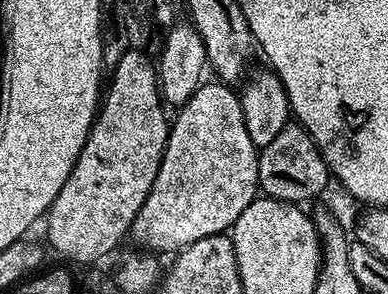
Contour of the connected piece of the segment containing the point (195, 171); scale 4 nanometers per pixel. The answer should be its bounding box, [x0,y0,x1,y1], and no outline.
[129,83,260,254]

